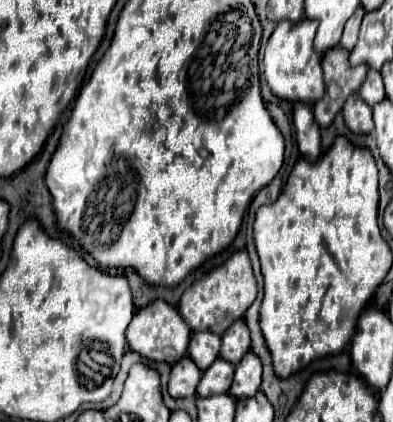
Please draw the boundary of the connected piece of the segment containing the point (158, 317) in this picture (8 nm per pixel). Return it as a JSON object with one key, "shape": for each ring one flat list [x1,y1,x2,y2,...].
{"shape":[[154,300,150,302,148,306,140,308,128,330,126,330,126,338,128,338,128,344,134,352,150,358,150,360,160,360,160,362,168,362,168,364,174,364,178,362,182,356,186,356,186,350,188,350,188,342,190,342,190,334,192,330,188,328,188,324,182,320,180,312,166,304,164,300]]}

